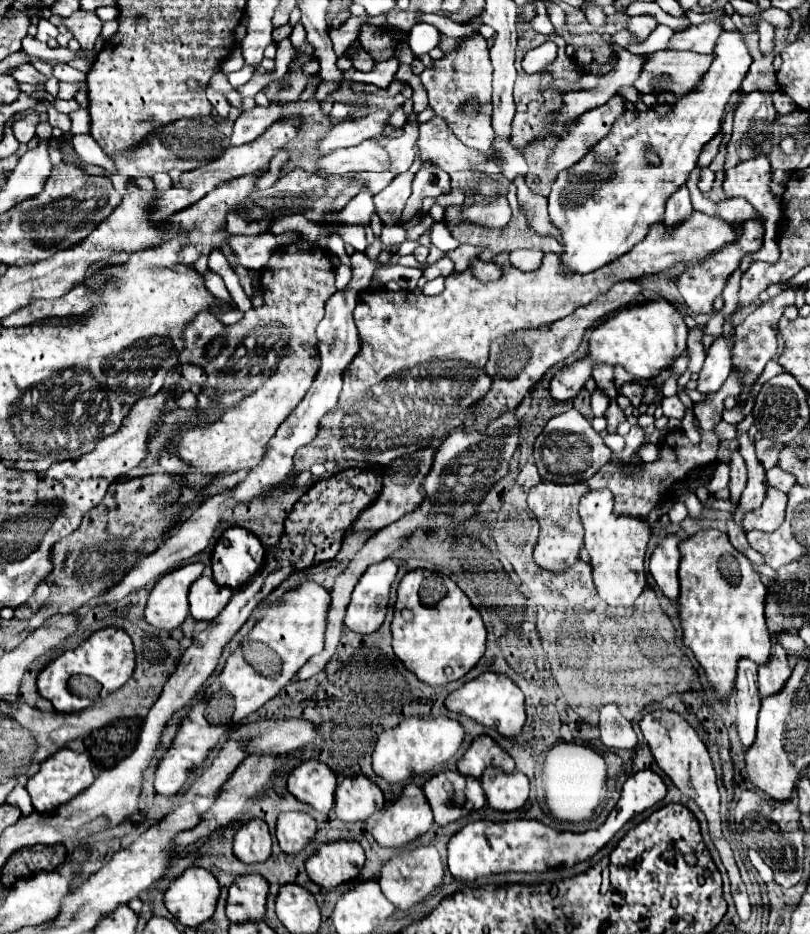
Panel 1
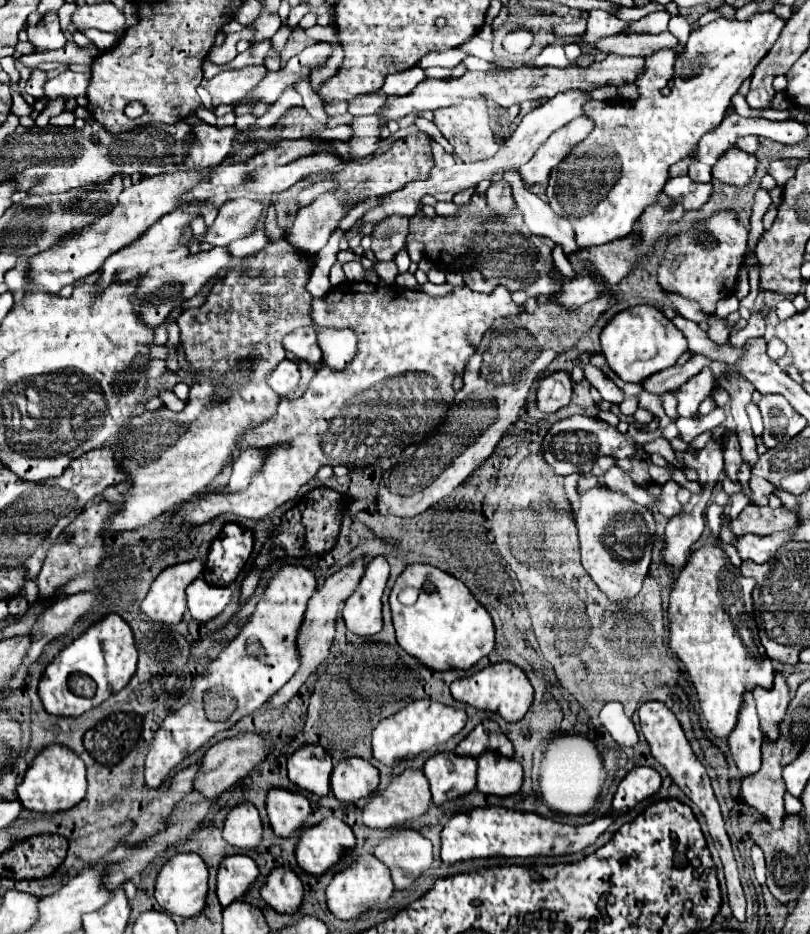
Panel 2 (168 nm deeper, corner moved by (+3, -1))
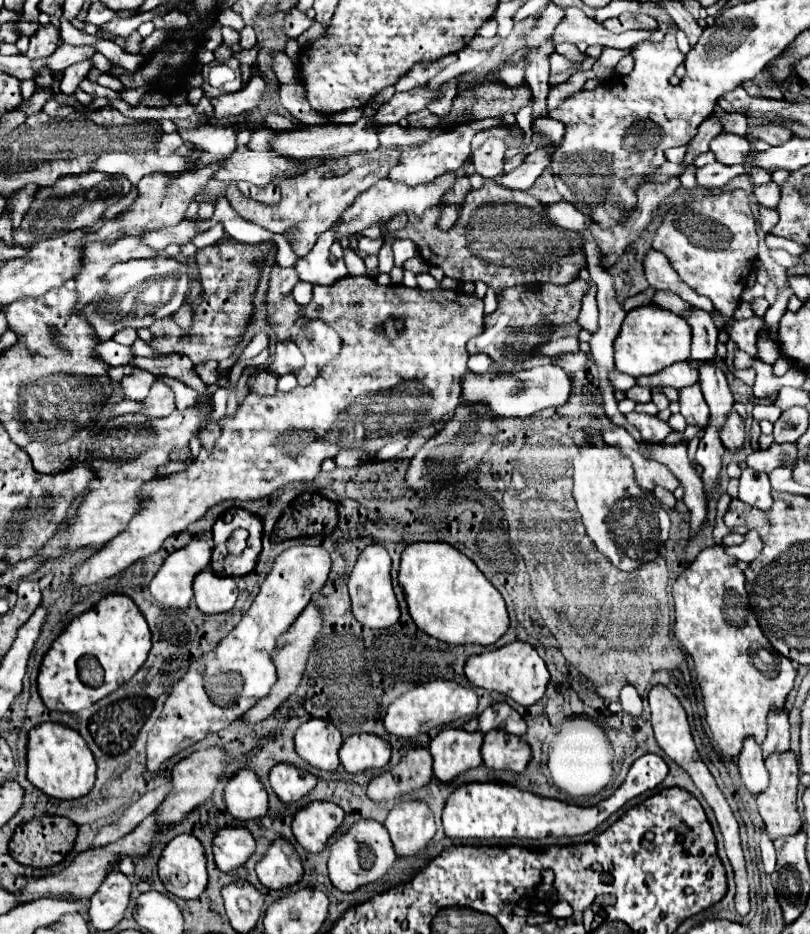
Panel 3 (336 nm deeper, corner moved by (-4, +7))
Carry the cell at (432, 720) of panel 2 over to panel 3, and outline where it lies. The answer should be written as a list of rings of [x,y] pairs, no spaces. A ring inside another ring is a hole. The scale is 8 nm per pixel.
[[[431,680],[429,684],[421,684],[417,688],[411,688],[409,692],[401,694],[397,700],[393,700],[385,714],[385,728],[389,734],[397,734],[403,738],[411,738],[421,732],[423,726],[437,726],[437,724],[449,724],[457,718],[471,718],[477,710],[477,694],[473,688],[463,688],[459,684],[453,684],[453,680]]]

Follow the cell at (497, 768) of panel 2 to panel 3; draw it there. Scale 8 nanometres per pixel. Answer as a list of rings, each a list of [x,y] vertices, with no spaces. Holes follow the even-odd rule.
[[[487,732],[481,748],[483,764],[495,770],[523,772],[531,758],[531,748],[523,736],[509,736],[507,732]]]

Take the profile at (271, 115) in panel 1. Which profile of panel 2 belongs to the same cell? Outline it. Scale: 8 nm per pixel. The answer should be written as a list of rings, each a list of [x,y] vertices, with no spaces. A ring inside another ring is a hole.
[[[196,114],[188,116],[186,122],[192,124],[192,134],[196,136],[196,142],[190,146],[190,154],[184,162],[188,168],[208,168],[220,164],[228,156],[232,142],[238,138],[236,126],[216,128],[196,120]]]

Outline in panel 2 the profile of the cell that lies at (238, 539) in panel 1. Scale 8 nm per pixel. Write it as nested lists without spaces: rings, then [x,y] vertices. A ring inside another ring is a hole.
[[[226,524],[210,546],[204,580],[212,586],[228,586],[244,570],[254,546],[250,530]]]

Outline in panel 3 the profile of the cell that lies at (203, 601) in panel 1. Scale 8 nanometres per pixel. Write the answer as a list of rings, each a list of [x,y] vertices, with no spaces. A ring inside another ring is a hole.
[[[203,570],[193,580],[195,602],[203,614],[229,612],[237,600],[237,584],[229,576],[217,576],[211,570]]]

